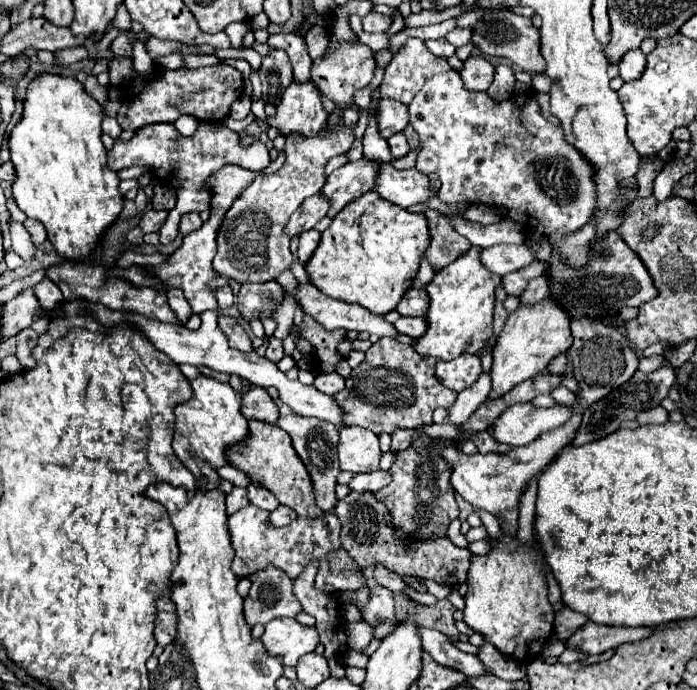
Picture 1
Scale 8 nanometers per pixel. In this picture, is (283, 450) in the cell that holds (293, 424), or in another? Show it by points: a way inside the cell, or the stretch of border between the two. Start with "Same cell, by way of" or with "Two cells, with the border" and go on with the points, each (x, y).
Two cells, with the border (277, 424), (282, 430), (286, 431), (286, 434), (290, 435), (298, 458), (302, 459), (310, 478), (313, 480), (318, 508), (321, 508), (324, 512)

